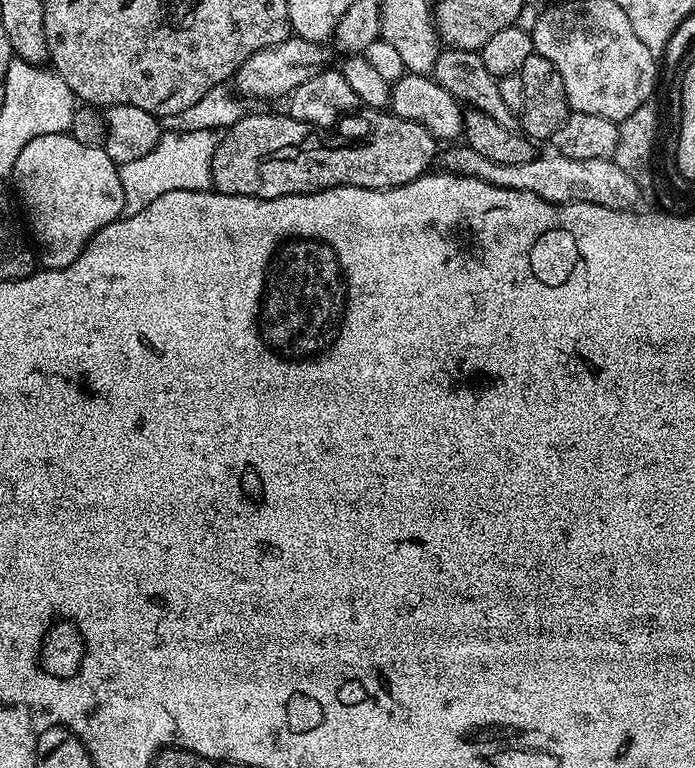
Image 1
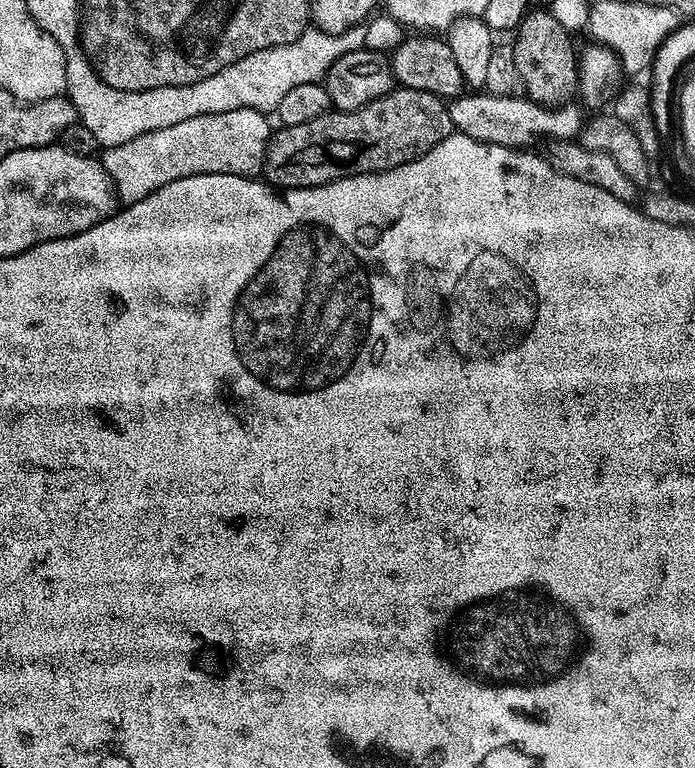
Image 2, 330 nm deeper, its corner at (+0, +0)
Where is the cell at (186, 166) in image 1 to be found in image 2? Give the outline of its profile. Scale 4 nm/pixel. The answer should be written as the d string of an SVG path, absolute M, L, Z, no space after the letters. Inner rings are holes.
M253 108L226 110L222 114L202 114L178 126L166 126L150 134L138 134L122 146L103 149L102 163L110 174L112 185L121 205L127 206L146 198L154 190L174 182L178 178L190 178L198 174L234 174L235 176L255 177L263 169L268 141L272 139L273 125L268 125L269 117Z

